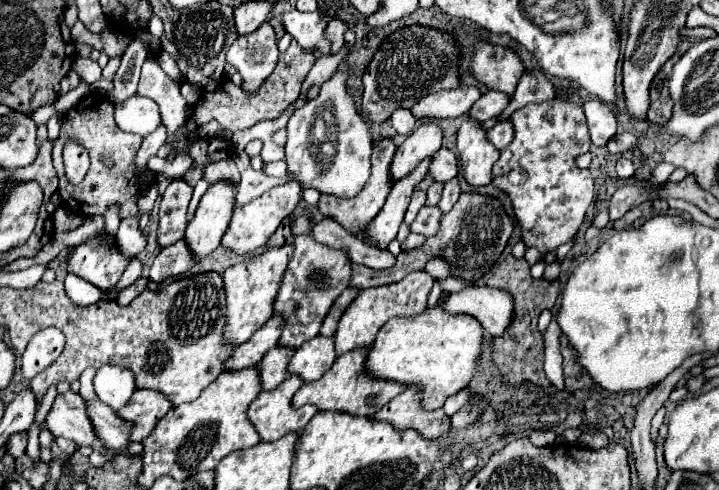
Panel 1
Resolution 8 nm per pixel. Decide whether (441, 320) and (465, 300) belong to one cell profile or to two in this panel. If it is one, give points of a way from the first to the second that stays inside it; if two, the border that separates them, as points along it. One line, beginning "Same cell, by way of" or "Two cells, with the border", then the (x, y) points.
Two cells, with the border (442, 301), (444, 309), (448, 313), (468, 314), (476, 317), (485, 329), (486, 335)

